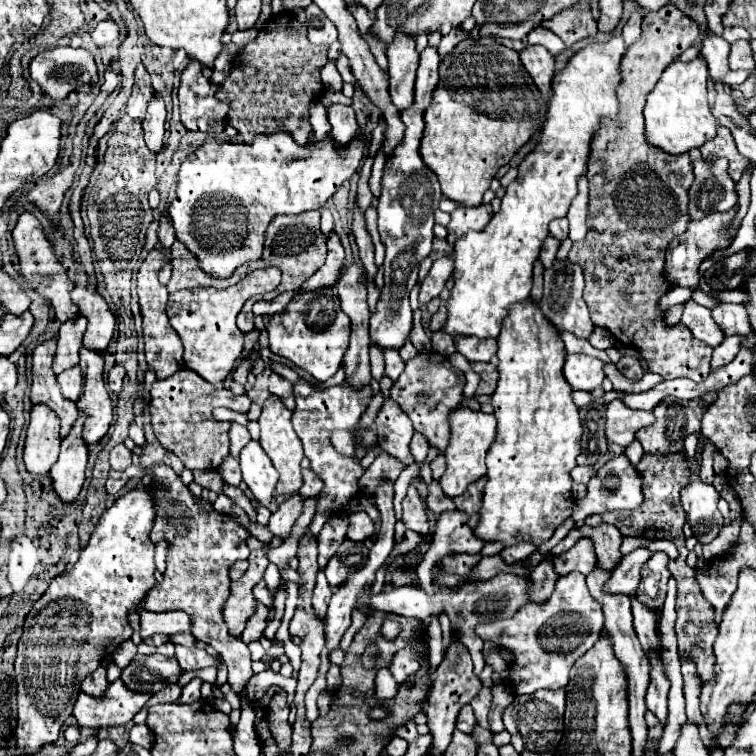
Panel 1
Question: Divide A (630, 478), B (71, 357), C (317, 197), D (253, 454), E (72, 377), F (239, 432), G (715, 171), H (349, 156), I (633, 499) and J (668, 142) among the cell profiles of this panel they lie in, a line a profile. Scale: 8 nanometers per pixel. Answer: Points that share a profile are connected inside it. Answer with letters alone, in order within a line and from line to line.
A I
B
C H
D
E
F
G
J

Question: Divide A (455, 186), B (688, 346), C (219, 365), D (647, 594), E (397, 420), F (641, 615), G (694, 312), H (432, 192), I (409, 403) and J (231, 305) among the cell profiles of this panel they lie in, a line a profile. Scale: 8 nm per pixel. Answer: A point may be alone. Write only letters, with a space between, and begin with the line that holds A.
A
B
C J
D
E
F
G
H
I

